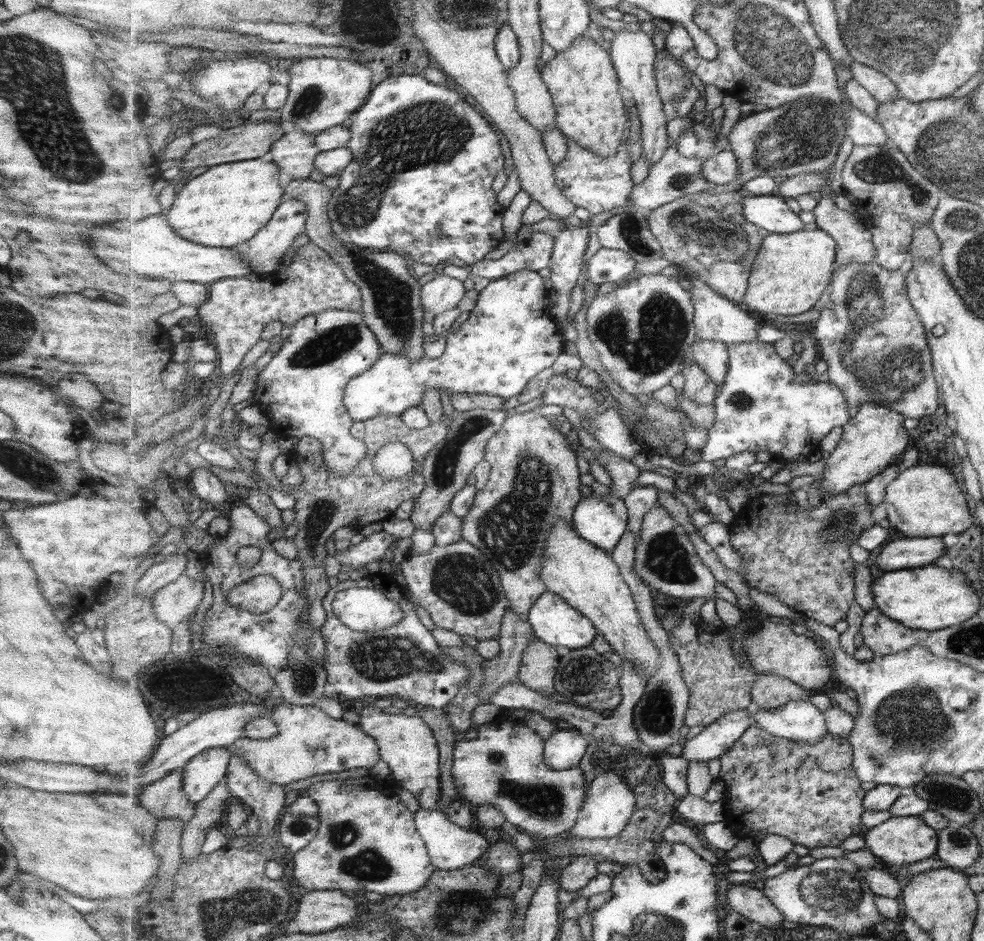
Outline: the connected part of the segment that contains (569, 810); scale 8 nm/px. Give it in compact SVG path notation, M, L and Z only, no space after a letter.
M507 713L476 727L473 739L464 738L455 744L452 773L460 798L473 807L497 805L511 824L529 836L551 838L563 832L571 833L591 787L585 786L585 774L579 768L553 770L547 766L545 745L541 734L527 726L524 719L511 720Z

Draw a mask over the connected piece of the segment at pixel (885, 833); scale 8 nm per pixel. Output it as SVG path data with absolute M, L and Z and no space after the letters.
M894 816L891 820L868 829L863 837L866 840L866 849L883 862L895 866L895 869L903 869L903 866L935 856L939 846L938 830L929 826L923 816Z

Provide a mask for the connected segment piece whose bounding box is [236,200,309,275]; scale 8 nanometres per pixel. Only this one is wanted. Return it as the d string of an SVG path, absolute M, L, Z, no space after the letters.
M284 200L279 209L275 212L273 218L267 223L259 233L257 233L250 241L242 242L237 245L239 256L249 264L249 268L258 275L273 273L281 266L283 256L289 252L289 248L293 246L293 242L297 240L299 234L306 233L308 209L304 202L299 200Z

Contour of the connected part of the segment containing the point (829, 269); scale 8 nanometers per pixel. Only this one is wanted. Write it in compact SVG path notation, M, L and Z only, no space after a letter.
M809 225L805 230L793 232L791 234L769 233L765 237L762 249L759 251L751 276L749 277L749 288L744 305L749 310L761 312L767 317L773 317L778 314L783 316L797 316L803 312L809 312L815 308L815 304L821 300L823 292L827 290L829 282L831 284L831 275L834 276L834 269L837 267L836 258L838 257L838 242L825 230L816 225Z

